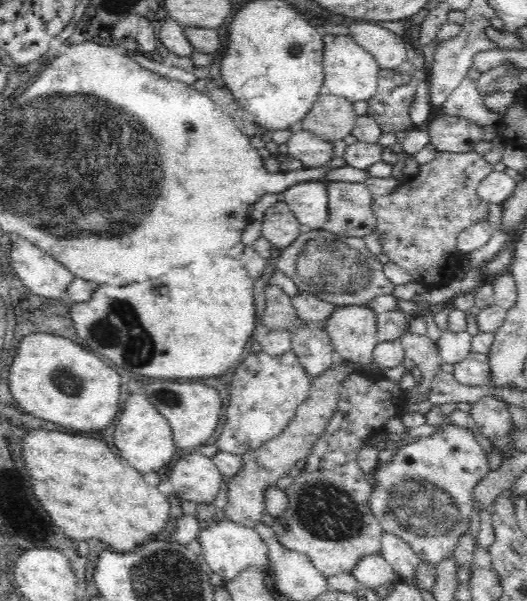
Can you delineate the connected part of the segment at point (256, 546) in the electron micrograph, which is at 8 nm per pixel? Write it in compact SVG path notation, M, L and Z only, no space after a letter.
M226 519L210 523L210 526L206 529L199 529L197 538L202 546L202 554L206 563L210 566L212 572L223 577L223 581L228 583L250 566L257 567L263 573L270 575L268 546L255 528Z

